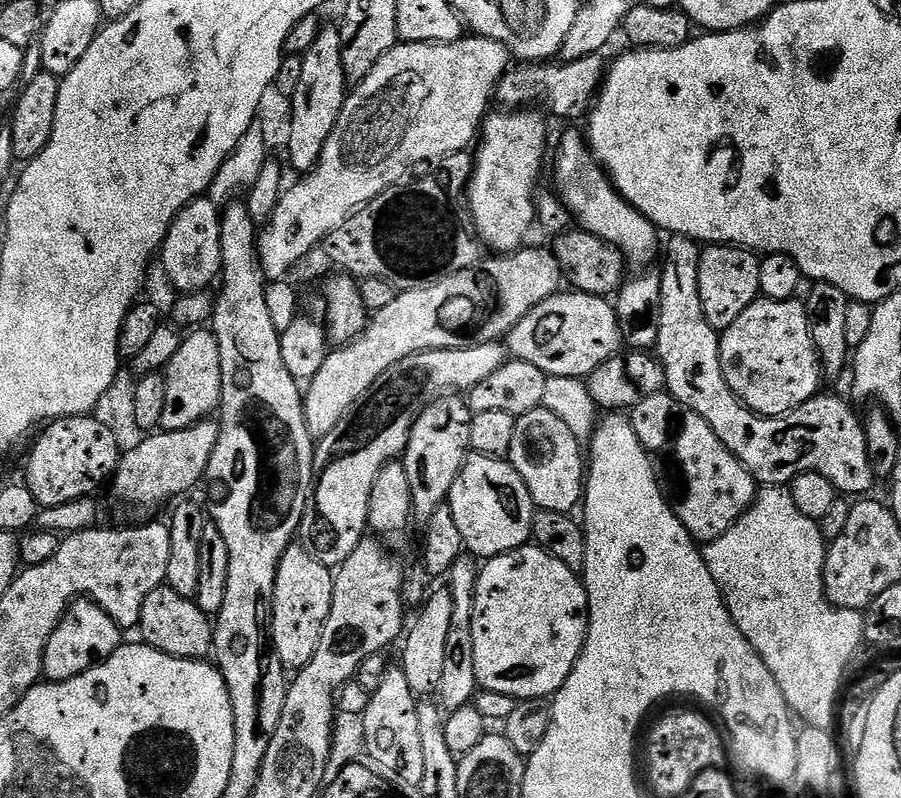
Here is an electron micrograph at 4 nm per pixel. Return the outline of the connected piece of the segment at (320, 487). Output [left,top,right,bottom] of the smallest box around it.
[298,343,510,566]

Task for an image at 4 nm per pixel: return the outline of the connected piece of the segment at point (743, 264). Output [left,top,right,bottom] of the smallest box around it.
[698,244,761,330]

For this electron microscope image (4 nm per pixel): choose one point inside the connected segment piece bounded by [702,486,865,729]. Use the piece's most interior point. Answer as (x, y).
(769, 566)

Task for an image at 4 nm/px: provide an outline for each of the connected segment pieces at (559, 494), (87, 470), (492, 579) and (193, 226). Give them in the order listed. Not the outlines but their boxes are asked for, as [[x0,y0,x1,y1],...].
[[506,406,586,513],[22,415,122,509],[474,546,588,700],[162,198,222,294]]

